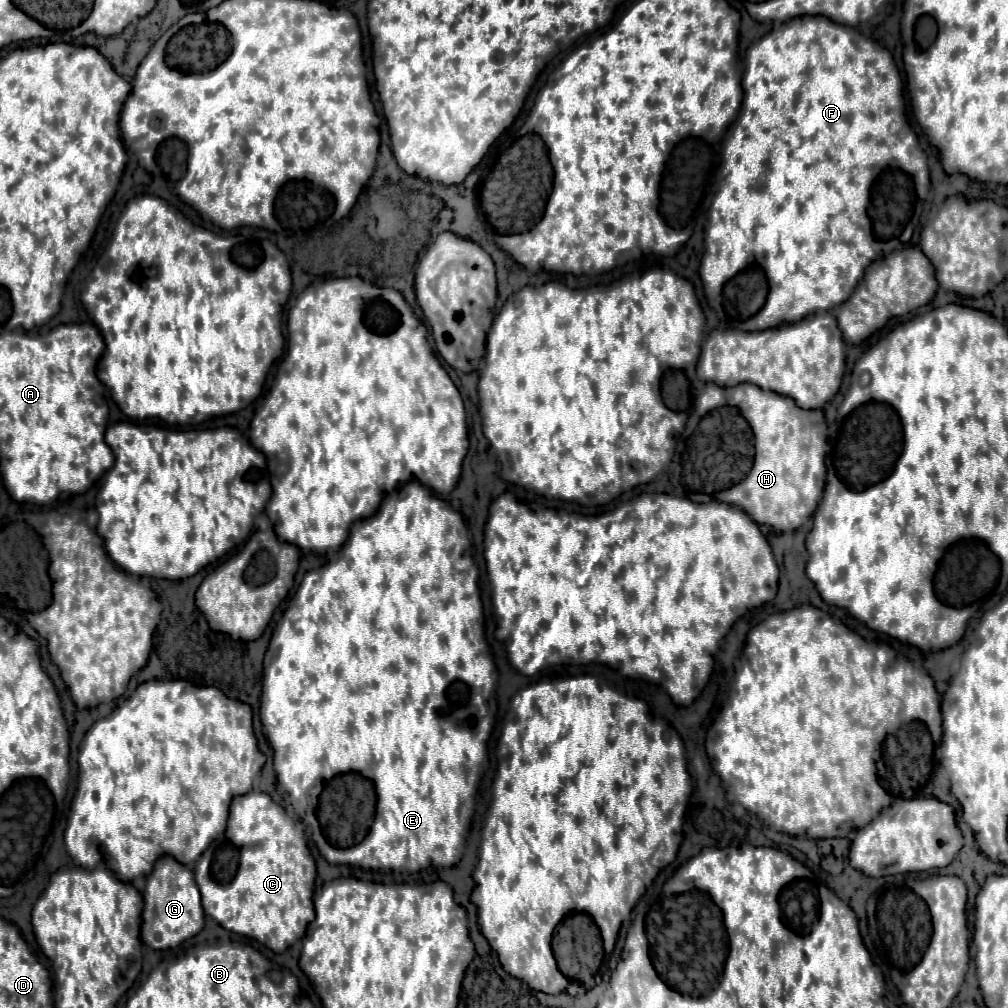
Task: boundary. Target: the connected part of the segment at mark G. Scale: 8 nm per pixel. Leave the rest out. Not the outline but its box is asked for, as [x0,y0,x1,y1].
[140,855,204,949]

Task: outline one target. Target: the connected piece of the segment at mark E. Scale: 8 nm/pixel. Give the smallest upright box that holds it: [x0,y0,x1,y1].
[260,481,496,884]

